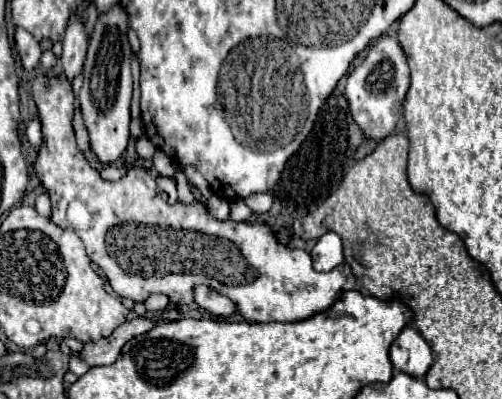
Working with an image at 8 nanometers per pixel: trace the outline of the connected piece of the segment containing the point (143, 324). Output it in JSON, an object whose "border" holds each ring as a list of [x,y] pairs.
{"border":[[[134,317],[132,321],[122,323],[110,337],[104,337],[104,339],[94,341],[94,343],[84,343],[84,349],[78,355],[90,367],[96,367],[96,365],[112,365],[118,359],[122,347],[132,337],[150,331],[152,327],[154,327],[152,321],[148,321],[144,317]]]}

